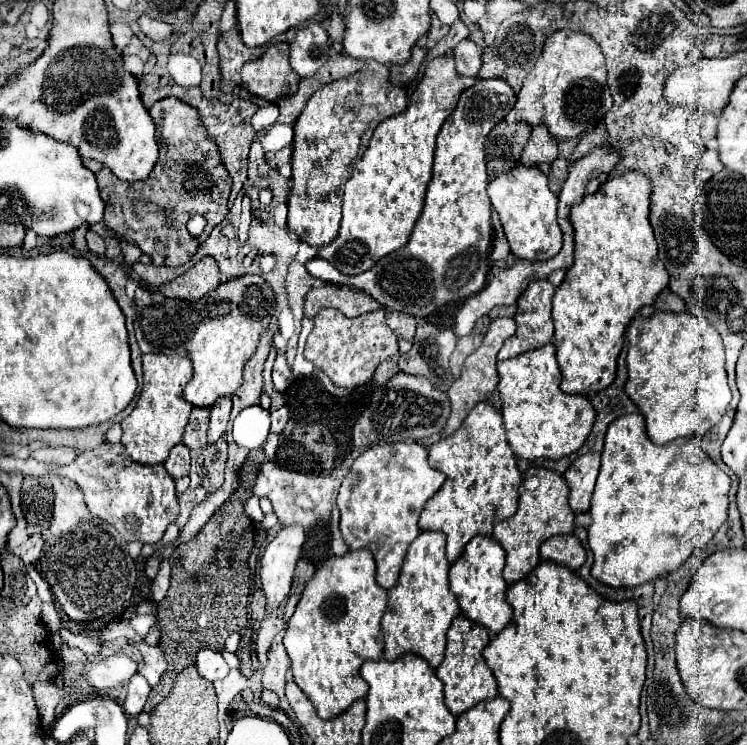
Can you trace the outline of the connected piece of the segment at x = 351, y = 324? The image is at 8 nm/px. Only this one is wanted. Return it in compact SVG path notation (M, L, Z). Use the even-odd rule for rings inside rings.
M322 310L314 318L314 322L316 326L306 340L304 356L316 368L320 368L336 386L366 384L368 380L372 380L374 370L380 362L398 354L398 336L388 328L384 310L382 314L364 314L358 318L334 314L334 310Z

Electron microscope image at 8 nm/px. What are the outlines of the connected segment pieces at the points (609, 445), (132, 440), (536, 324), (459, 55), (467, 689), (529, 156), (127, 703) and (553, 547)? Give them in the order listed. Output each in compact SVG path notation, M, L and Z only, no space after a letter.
M626 414L608 426L602 468L590 506L592 524L588 528L588 546L594 552L590 574L596 580L614 588L652 582L684 564L684 560L696 548L706 546L726 522L730 478L698 448L696 442L696 438L676 438L662 446L652 444L646 436L642 414Z
M144 354L142 356L144 384L136 408L122 420L122 444L126 446L130 458L138 464L160 464L168 458L168 452L182 442L184 426L192 404L184 398L184 388L192 380L192 362L184 356L164 356L164 354Z
M548 280L530 282L518 298L516 334L508 338L498 352L498 360L508 360L528 350L542 348L554 340L554 322L550 316L554 286Z
M466 38L454 48L454 60L456 60L456 70L460 76L476 78L482 66L482 50L470 38Z
M464 616L454 618L454 622L448 630L448 644L446 644L444 662L436 668L436 676L444 684L444 702L454 716L460 716L462 712L470 710L478 702L484 702L484 700L498 696L496 678L482 658L482 650L488 646L488 642L490 642L490 634L488 634L488 630L484 630L484 626L472 622Z
M536 126L532 128L532 136L528 144L522 150L520 162L524 166L536 166L540 162L552 164L558 157L557 141L548 134L546 126Z
M134 674L130 684L128 684L128 694L124 700L124 712L130 716L138 716L144 710L148 694L150 694L150 684L146 682L146 678L140 674Z
M566 534L566 536L556 536L544 542L540 546L540 556L542 560L556 562L576 572L586 560L586 550L582 548L580 540L574 534Z

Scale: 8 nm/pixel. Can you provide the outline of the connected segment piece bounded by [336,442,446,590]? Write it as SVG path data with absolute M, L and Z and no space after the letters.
M416 442L376 444L352 462L336 496L340 530L350 550L368 548L374 554L376 582L384 590L390 590L398 582L406 550L420 532L418 516L444 480L446 476L442 472L428 466L426 448Z

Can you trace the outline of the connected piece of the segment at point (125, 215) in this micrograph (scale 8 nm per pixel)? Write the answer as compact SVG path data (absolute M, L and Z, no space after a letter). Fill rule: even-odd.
M170 96L158 100L150 108L150 116L156 124L156 142L160 146L160 158L152 174L132 184L116 180L106 166L96 174L98 190L106 204L104 226L110 236L136 244L152 258L152 264L180 266L196 254L212 228L226 218L232 178L222 164L216 142L204 130L198 110ZM194 214L206 218L206 228L200 236L192 236L186 230L186 222Z

